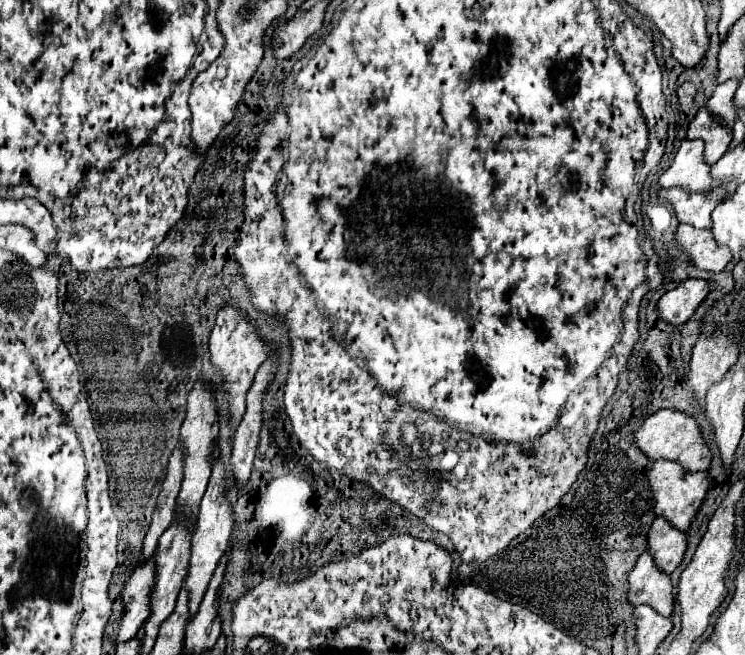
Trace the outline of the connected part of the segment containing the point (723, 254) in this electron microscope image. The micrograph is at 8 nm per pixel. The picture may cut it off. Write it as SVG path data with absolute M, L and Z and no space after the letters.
M679 224L675 230L675 242L695 268L721 272L729 262L729 250L713 242L711 230L697 230L689 224Z

